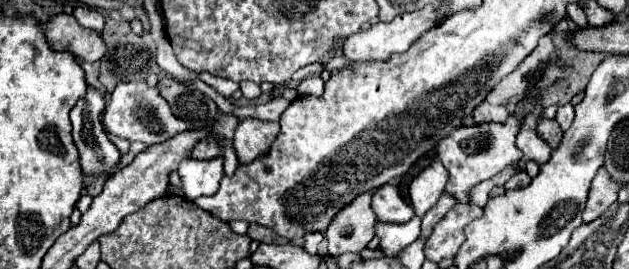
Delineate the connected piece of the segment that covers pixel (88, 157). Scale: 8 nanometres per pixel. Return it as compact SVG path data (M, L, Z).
M89 86L87 92L83 94L83 98L81 98L81 100L75 104L75 108L71 110L73 140L75 140L75 146L79 148L83 174L85 174L85 176L91 176L91 174L97 176L97 180L95 180L95 182L89 186L89 190L87 190L87 194L91 194L91 196L101 194L103 182L105 182L105 178L107 178L107 174L101 174L101 172L109 172L109 170L119 162L119 158L121 158L119 150L111 144L111 140L107 138L107 134L105 134L105 130L103 130L103 126L101 126L99 114L101 114L103 108L105 108L105 96L103 96L97 88Z

